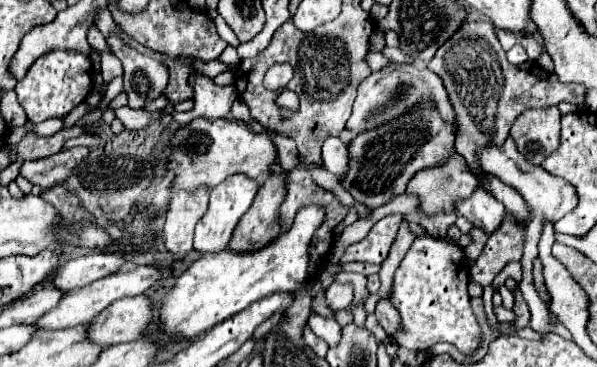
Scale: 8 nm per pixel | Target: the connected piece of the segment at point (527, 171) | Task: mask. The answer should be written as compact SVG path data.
M508 137L504 141L502 147L488 147L488 149L480 149L480 163L484 167L484 171L500 177L500 181L504 181L506 185L514 187L522 197L524 201L530 205L530 223L526 227L526 241L524 241L524 253L522 253L522 281L520 281L520 293L524 297L524 301L528 303L530 307L530 327L538 333L546 333L546 331L554 331L558 335L562 335L564 339L572 339L572 335L568 333L568 329L564 327L556 327L552 329L548 325L548 311L544 307L544 301L540 299L536 287L534 287L534 279L532 279L532 265L538 257L538 239L540 239L540 233L542 233L542 227L544 227L544 221L548 223L556 223L560 221L566 213L570 213L576 203L578 203L578 197L576 197L576 189L572 189L572 185L568 185L564 179L558 179L558 177L552 177L544 167L536 167L536 165L530 165L518 151L516 151L516 145L514 141Z

